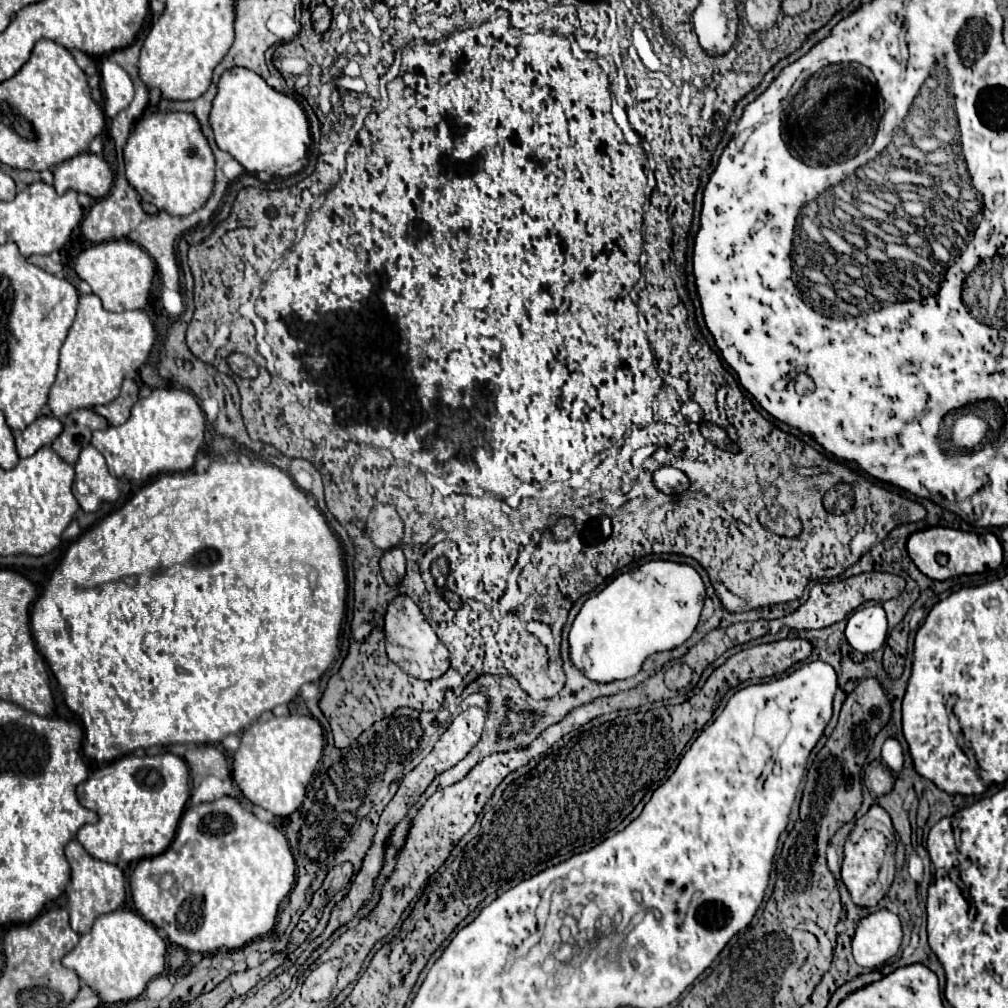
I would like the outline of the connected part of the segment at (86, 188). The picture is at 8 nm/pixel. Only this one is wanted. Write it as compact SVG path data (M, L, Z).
M91 152L77 154L71 160L61 162L53 168L55 174L55 190L57 194L65 194L67 190L83 192L95 200L105 198L113 184L113 172L101 156Z

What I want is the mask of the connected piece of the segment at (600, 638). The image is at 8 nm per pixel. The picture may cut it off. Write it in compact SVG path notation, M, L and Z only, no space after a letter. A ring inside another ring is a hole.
M653 560L631 572L619 574L599 594L587 598L575 616L569 630L569 660L589 680L609 684L635 676L643 662L655 654L679 648L695 630L705 600L705 586L701 576L687 564L669 560Z

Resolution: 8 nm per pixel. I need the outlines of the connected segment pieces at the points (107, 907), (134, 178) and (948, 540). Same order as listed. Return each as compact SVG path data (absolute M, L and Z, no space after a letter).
M71 840L67 844L65 856L71 864L71 880L66 889L69 924L77 934L85 934L91 930L97 916L113 912L123 904L126 897L127 879L119 866L95 860L93 856L87 854L87 850L77 840Z
M153 112L145 114L133 134L129 136L125 144L125 170L127 170L127 180L129 184L141 194L143 202L155 204L159 210L165 210L173 216L185 216L191 214L193 210L201 208L211 190L213 190L213 180L215 180L215 158L207 138L201 132L199 120L189 114L189 112Z
M943 526L925 528L921 532L911 534L907 542L907 552L915 562L915 566L931 580L949 580L953 576L963 574L981 574L985 570L995 570L1003 562L1003 548L997 536L989 532L975 534Z

